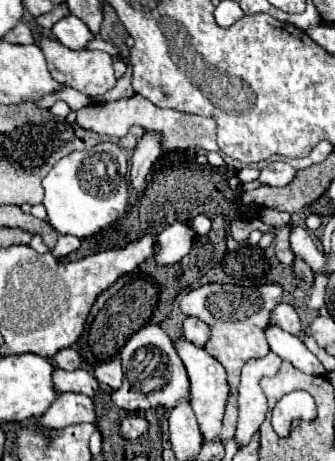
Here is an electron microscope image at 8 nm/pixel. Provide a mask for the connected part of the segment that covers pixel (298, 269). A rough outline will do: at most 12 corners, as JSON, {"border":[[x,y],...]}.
{"border":[[303,260],[293,262],[293,274],[313,284],[313,272]]}

